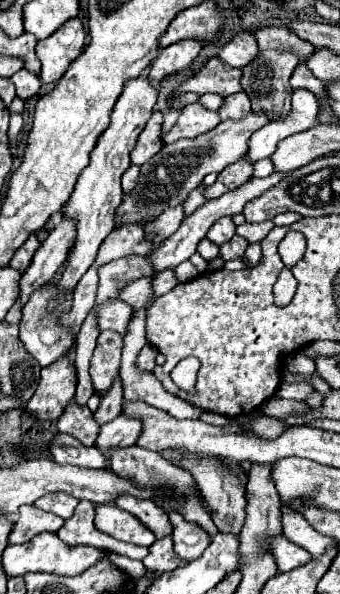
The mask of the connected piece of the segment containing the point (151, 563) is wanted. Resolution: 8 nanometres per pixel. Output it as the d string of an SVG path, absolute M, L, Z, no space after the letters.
M171 536L157 540L149 548L149 554L145 556L143 564L145 564L145 568L149 572L155 572L155 574L165 574L165 572L171 572L171 570L179 568L181 566L181 558L173 552Z

